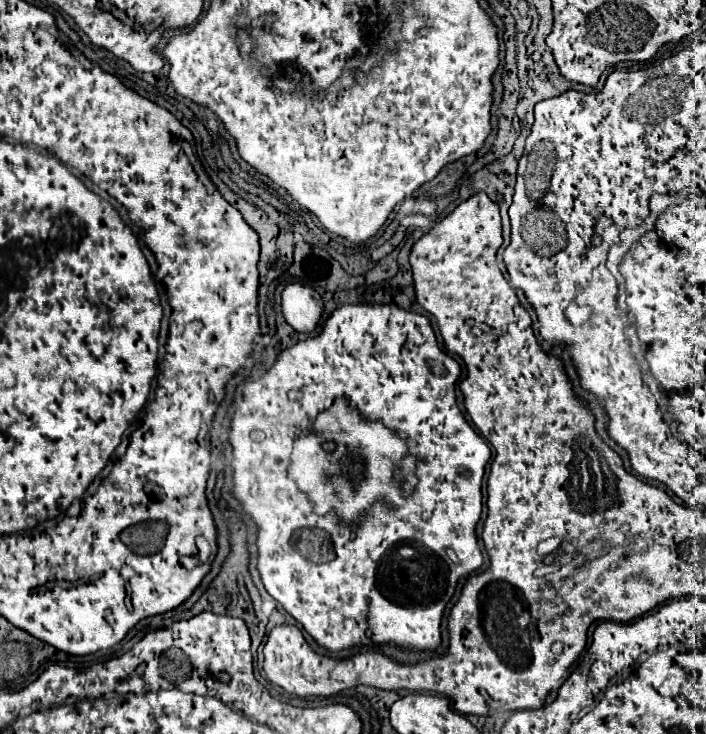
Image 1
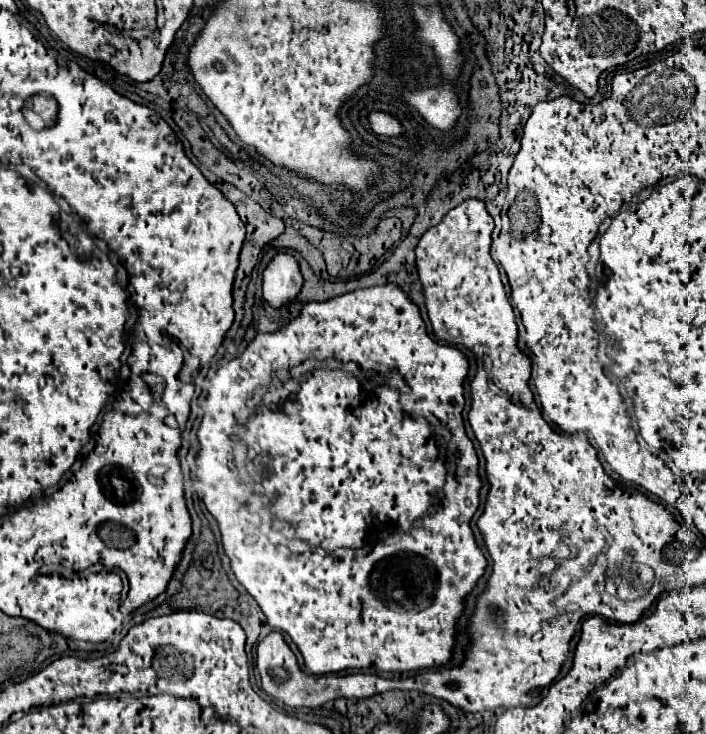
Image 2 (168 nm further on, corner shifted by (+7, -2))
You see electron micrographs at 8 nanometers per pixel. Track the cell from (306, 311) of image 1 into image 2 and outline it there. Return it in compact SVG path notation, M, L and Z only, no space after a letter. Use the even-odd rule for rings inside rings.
M277 254L263 272L263 298L271 308L289 306L295 302L303 286L297 260L289 254Z

